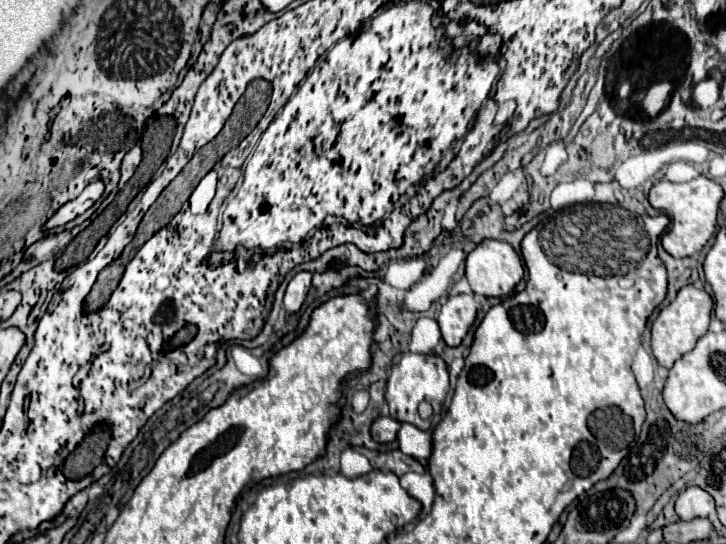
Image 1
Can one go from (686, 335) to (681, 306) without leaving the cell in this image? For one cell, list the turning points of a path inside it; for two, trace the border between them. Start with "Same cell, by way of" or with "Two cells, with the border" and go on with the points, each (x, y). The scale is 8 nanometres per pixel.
Same cell, by way of (682, 321)

